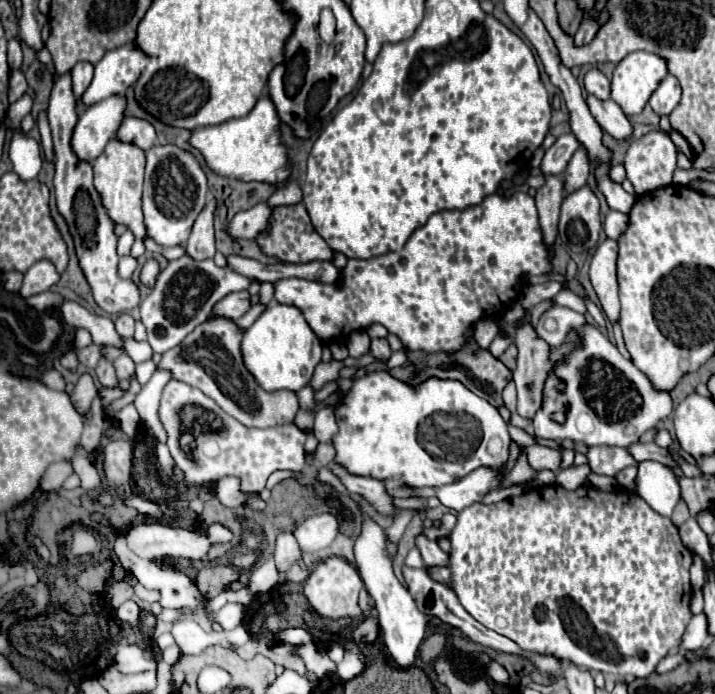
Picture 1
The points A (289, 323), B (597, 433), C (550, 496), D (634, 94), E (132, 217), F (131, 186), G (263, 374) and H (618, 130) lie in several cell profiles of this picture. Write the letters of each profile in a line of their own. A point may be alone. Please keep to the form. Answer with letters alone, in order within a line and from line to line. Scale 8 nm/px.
A G
B
C
D
E F
H

